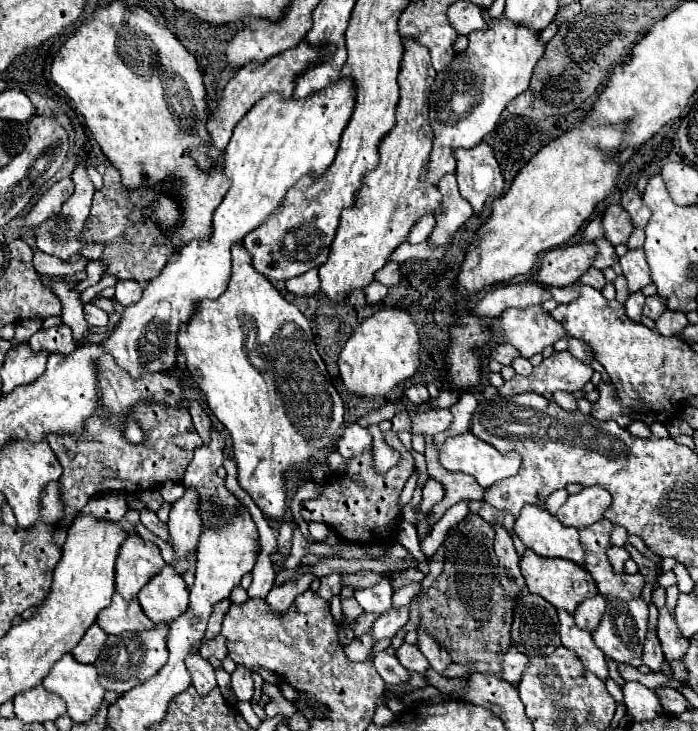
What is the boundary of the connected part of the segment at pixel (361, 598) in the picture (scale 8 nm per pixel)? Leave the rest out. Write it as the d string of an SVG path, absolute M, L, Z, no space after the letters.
M387 576L381 582L377 582L369 588L355 590L355 598L361 604L361 608L365 612L373 612L373 614L383 614L393 606L391 604L391 594L393 594L393 590L391 590L391 584L389 584Z

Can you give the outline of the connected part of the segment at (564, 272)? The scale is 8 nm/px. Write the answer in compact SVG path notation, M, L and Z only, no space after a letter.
M579 242L567 248L553 248L543 256L543 264L537 272L537 282L545 286L571 286L585 270L591 268L597 254L593 242Z

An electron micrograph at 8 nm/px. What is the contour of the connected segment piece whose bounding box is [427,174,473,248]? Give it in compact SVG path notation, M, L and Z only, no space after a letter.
M445 174L439 180L437 188L441 192L443 200L441 200L441 206L439 206L439 210L435 214L435 230L427 238L431 248L441 248L441 246L449 244L453 234L473 214L471 204L465 198L461 198L461 194L459 194L455 174Z

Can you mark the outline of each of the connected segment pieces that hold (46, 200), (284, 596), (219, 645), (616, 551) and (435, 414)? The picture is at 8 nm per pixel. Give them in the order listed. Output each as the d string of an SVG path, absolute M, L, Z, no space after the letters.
M61 178L59 182L55 182L55 184L37 200L37 204L29 210L29 214L25 216L25 226L27 226L27 228L39 226L39 224L43 224L45 220L53 218L53 216L61 210L63 202L65 202L71 194L73 194L73 182L71 182L71 178Z
M301 574L301 576L293 578L291 582L273 586L265 600L269 602L269 606L271 606L275 612L285 612L285 610L293 604L295 596L299 596L299 594L305 592L305 590L309 590L309 584L313 582L313 578L315 578L313 574Z
M219 634L213 640L207 640L201 644L199 654L207 660L207 658L215 658L215 660L223 660L227 656L227 648L225 648L225 638Z
M609 546L609 560L613 564L613 569L616 574L624 574L623 564L625 560L629 560L631 554L625 548L617 548L617 546Z
M427 410L427 412L417 412L411 416L411 434L439 434L451 426L453 414L449 410Z

